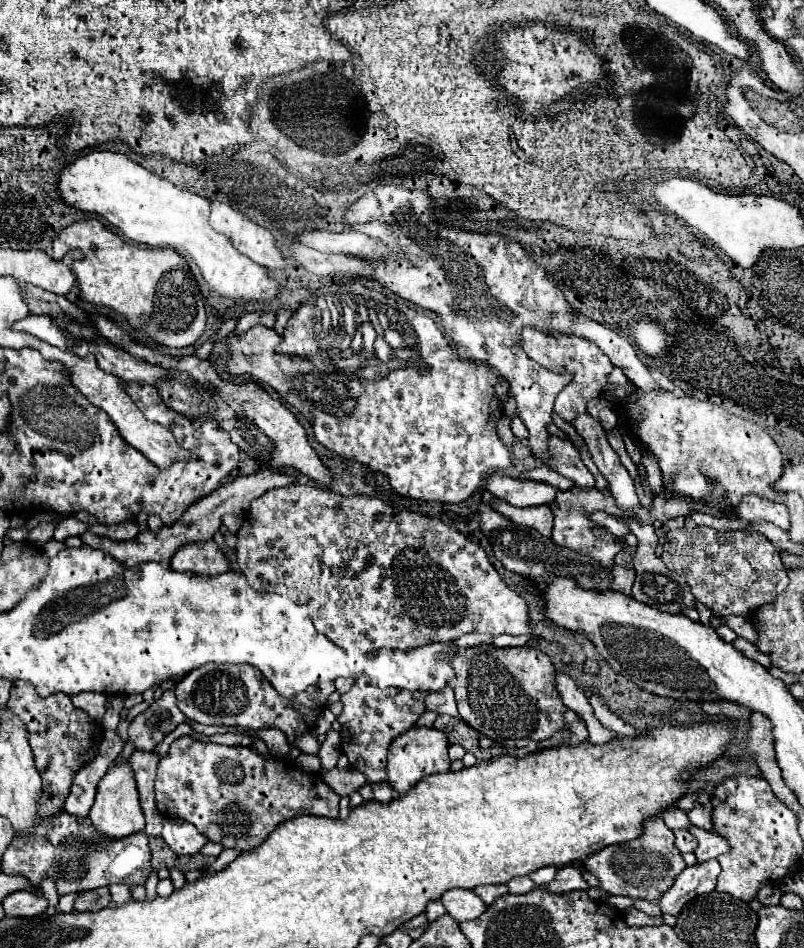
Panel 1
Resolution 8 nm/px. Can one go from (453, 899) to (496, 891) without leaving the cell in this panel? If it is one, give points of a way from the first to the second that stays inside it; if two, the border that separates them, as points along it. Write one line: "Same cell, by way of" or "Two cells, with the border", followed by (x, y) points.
Two cells, with the border (474, 889), (474, 892), (480, 898), (482, 898), (482, 900), (487, 904), (487, 906)

